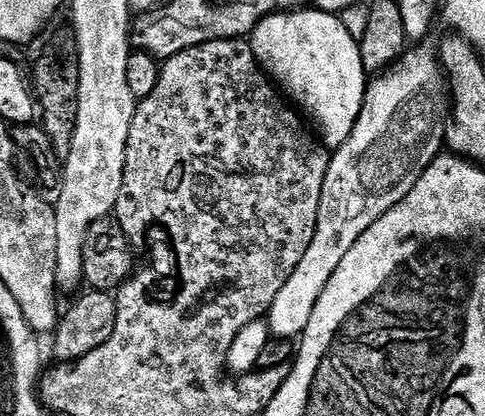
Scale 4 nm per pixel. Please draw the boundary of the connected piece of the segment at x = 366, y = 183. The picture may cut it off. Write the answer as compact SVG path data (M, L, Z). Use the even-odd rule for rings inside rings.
M416 47L414 49L416 52L411 52L412 50L404 51L403 55L386 72L368 83L367 93L361 106L361 114L353 126L353 134L349 134L349 138L340 148L334 149L331 161L329 162L329 170L325 174L325 186L321 190L321 206L319 207L319 217L317 218L317 226L319 228L313 234L313 242L309 242L309 250L305 252L304 257L301 258L301 262L297 264L297 269L290 275L288 282L281 288L281 292L277 294L277 298L274 299L273 306L267 315L268 329L276 339L293 340L302 335L305 326L309 324L309 318L312 317L313 307L317 304L321 291L325 290L329 278L336 272L337 266L341 264L341 260L345 258L345 254L349 254L349 250L353 250L353 246L361 238L361 234L365 234L365 230L369 230L369 226L373 226L373 222L377 222L382 218L389 209L396 208L408 196L409 190L413 190L413 186L416 185L416 182L423 175L424 170L442 153L443 141L446 141L449 123L449 85L436 53L434 51L426 52L423 48L425 47Z

